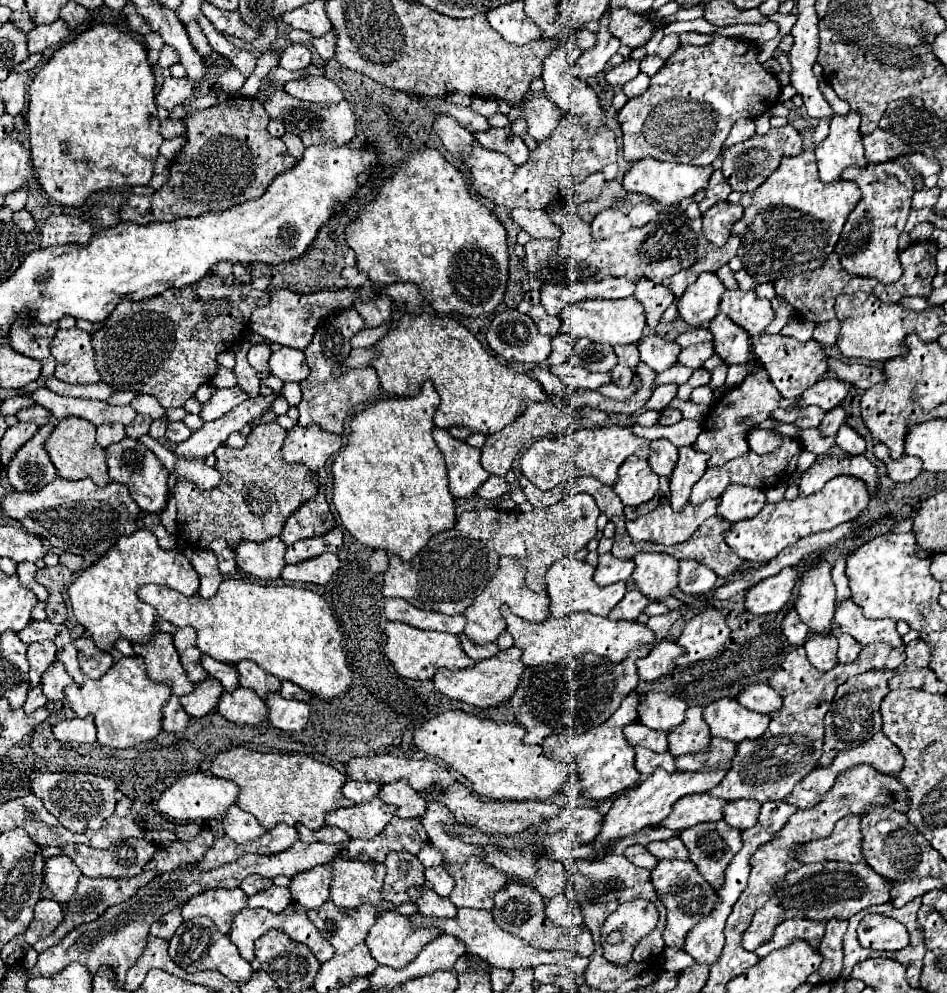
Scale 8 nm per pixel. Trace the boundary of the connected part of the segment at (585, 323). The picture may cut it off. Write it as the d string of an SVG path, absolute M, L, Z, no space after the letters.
M634 296L620 298L620 300L580 300L568 304L562 314L562 328L560 332L572 334L576 338L588 338L598 344L622 346L622 344L636 344L644 336L646 316L644 308Z

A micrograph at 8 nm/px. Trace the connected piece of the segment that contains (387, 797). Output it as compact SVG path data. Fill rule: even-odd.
M406 780L384 784L378 796L386 804L394 804L398 808L396 816L400 816L400 818L420 818L420 816L424 816L424 812L428 808L426 800L416 790L412 790Z

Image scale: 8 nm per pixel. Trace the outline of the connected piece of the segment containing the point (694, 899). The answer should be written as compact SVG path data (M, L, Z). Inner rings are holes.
M660 860L656 870L652 870L652 884L654 884L656 892L658 892L658 898L668 908L664 942L666 942L666 946L682 948L688 932L692 930L692 924L698 924L716 906L716 892L700 876L700 872L696 870L696 866L690 860L686 860L686 862L680 862L680 860Z

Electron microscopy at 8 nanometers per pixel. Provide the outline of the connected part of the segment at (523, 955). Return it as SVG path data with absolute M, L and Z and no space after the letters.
M460 908L456 918L426 918L426 916L411 916L411 921L415 926L423 928L440 928L442 934L452 934L460 942L466 944L468 954L480 956L486 960L490 966L504 968L504 970L516 970L516 968L534 968L538 964L560 964L568 968L574 976L582 976L584 970L588 968L588 958L582 958L574 952L568 950L536 950L528 942L512 936L510 932L504 932L498 924L494 924L492 914L488 910L472 910L472 908Z

